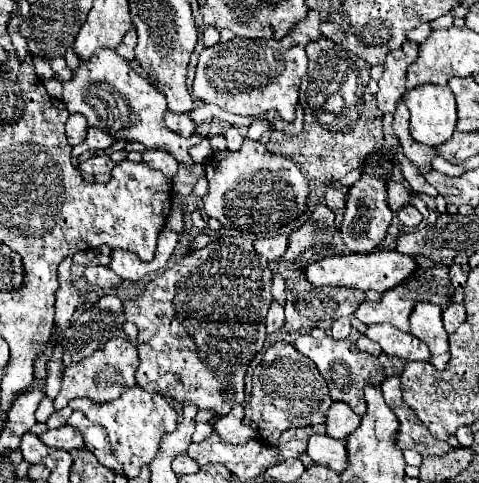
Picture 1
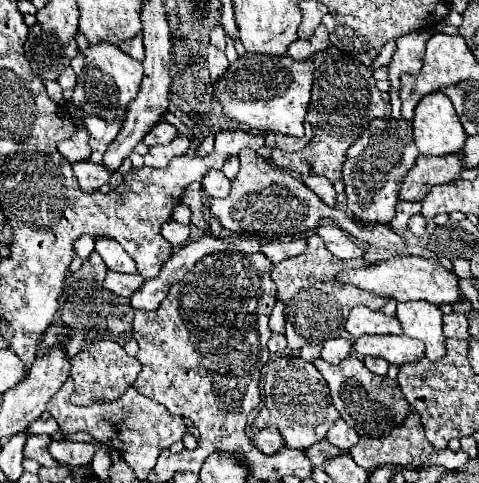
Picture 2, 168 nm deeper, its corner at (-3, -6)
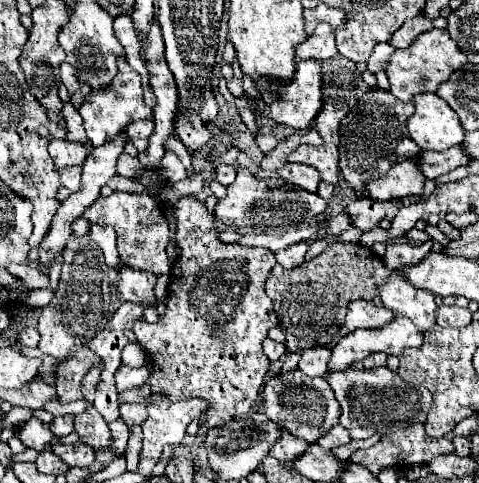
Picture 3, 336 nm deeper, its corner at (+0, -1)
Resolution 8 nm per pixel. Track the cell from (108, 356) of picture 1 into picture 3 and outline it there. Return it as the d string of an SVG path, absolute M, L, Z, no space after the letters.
M81 347L73 351L61 369L57 369L57 391L59 391L59 401L69 403L81 399L81 381L87 375L91 365L101 365L103 361L87 347Z

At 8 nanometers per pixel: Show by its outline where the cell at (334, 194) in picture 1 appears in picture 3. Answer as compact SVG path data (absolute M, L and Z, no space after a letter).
M287 163L281 171L265 171L265 169L259 169L257 179L269 179L269 177L279 177L291 185L297 185L309 193L317 193L317 187L321 183L321 177L317 173L315 167L309 167L309 165L299 165L299 163Z

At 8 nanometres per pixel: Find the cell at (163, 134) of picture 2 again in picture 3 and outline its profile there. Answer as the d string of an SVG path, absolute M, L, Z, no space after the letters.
M133 121L133 123L127 125L125 135L127 135L129 139L133 139L133 137L143 137L143 139L147 139L147 137L153 133L153 127L155 127L153 121Z

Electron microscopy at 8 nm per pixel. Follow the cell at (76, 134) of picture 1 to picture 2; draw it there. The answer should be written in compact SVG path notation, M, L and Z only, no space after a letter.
M78 126L72 138L64 140L58 144L58 152L66 156L72 164L74 162L84 162L90 158L90 146L88 146L88 130L86 126Z

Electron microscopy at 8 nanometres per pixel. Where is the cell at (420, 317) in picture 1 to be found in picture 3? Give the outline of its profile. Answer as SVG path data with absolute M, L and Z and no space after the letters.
M401 269L393 271L389 281L379 287L379 295L385 307L393 309L397 315L409 317L421 331L427 331L435 325L435 301L433 293L425 293L425 289L417 289L409 285L401 277Z

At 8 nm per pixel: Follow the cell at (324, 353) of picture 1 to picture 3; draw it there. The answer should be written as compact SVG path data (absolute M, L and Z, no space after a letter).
M349 367L347 371L329 371L327 381L329 381L331 389L335 391L335 397L341 403L341 409L343 409L343 413L339 417L339 423L349 431L351 439L367 439L373 433L385 435L385 433L391 433L393 429L401 429L405 425L411 425L411 423L417 423L417 421L423 423L429 409L431 409L431 393L425 387L409 385L407 381L403 381L397 373L393 373L387 367L375 367L371 371L357 369L357 367Z

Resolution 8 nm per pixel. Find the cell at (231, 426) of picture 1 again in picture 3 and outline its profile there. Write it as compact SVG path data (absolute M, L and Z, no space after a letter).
M283 433L281 441L277 441L273 449L269 451L269 457L275 457L279 461L291 461L291 459L301 457L301 453L305 453L307 449L309 449L307 441L301 441L289 433Z

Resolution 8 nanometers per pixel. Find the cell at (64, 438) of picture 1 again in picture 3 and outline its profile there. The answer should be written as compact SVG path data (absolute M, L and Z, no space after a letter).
M77 441L75 445L53 445L51 451L61 457L69 467L89 467L95 461L95 449Z

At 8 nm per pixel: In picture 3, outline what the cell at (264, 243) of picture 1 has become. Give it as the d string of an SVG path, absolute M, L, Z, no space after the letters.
M297 243L297 245L291 245L291 247L283 249L283 251L277 251L275 259L285 269L293 269L293 267L297 267L297 265L303 263L305 253L307 253L307 243Z

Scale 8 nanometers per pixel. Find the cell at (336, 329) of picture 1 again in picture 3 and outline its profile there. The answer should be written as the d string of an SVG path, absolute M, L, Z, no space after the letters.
M311 347L301 353L299 369L309 377L325 377L327 373L327 361L329 361L331 349L327 347Z

